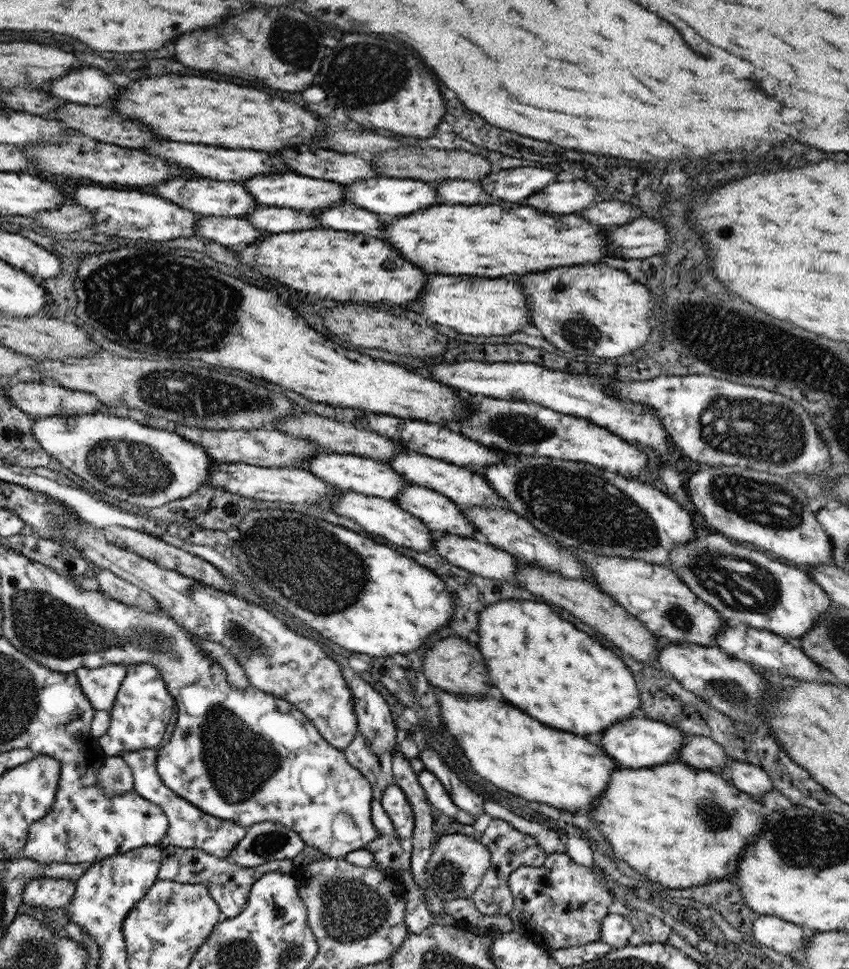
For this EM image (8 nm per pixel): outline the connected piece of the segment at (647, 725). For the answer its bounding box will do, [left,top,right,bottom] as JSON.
[600,718,687,768]

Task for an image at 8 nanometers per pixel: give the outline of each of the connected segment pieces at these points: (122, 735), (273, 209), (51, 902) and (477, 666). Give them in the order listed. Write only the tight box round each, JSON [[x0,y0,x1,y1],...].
[[99,663,174,757],[245,205,318,234],[24,877,76,911],[422,636,490,696]]

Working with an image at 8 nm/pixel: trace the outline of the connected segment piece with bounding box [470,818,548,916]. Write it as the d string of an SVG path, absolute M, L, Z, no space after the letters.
M492 819L478 842L484 844L491 854L491 865L480 886L473 892L470 900L476 909L488 916L505 916L513 910L513 897L508 886L508 877L520 866L539 867L544 864L547 853L530 834L516 830L502 819Z

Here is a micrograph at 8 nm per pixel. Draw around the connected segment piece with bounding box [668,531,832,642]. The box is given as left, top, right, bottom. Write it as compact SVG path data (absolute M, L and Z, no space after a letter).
M715 531L702 537L694 536L690 542L680 544L670 554L668 564L670 571L678 575L693 594L716 609L723 619L768 630L794 642L798 641L800 636L804 636L810 628L814 628L818 624L818 618L832 605L829 595L802 567L790 567L771 560L762 550L740 544Z

